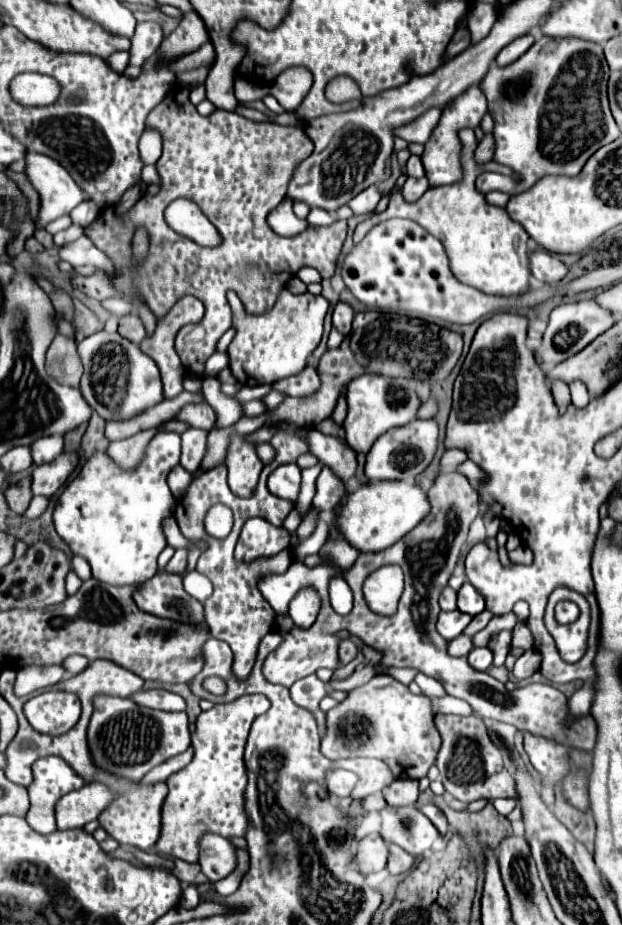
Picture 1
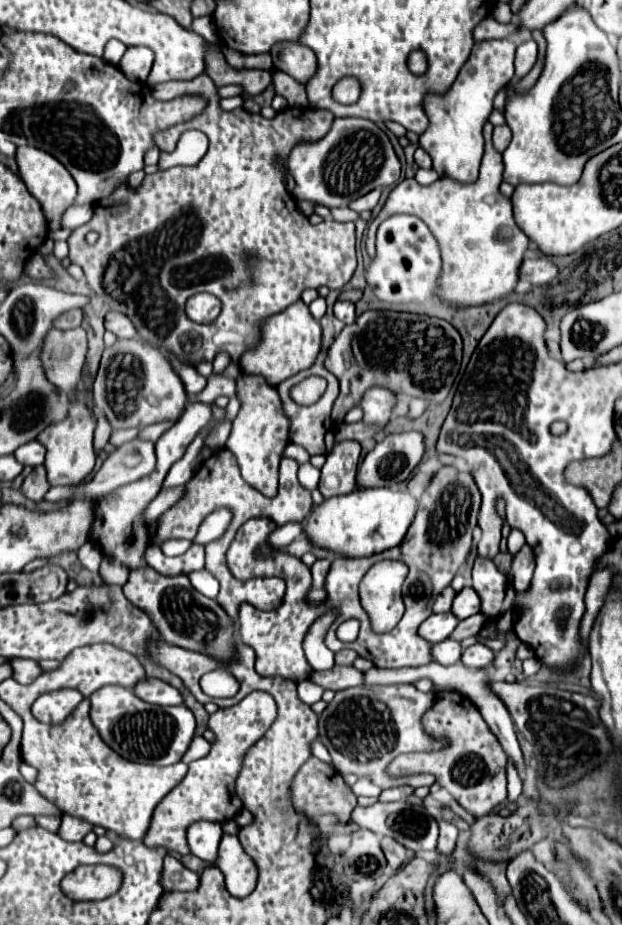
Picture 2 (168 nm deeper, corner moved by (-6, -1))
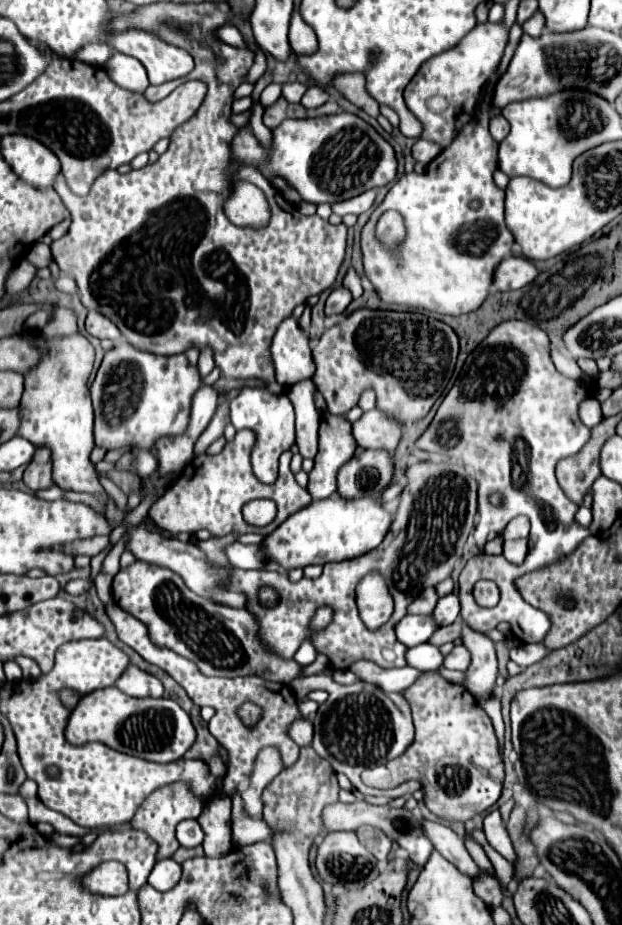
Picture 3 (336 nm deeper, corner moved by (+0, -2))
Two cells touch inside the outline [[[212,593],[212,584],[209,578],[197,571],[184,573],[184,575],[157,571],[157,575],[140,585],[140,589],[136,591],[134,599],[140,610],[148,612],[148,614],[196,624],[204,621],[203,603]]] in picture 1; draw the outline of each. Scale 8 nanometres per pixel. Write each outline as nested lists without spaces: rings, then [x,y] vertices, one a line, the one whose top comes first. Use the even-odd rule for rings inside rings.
[[[157,571],[157,575],[140,585],[134,599],[140,610],[160,618],[190,624],[204,621],[203,603],[185,592],[180,574]]]
[[[197,571],[182,575],[184,589],[195,600],[204,603],[213,593],[211,581]]]

